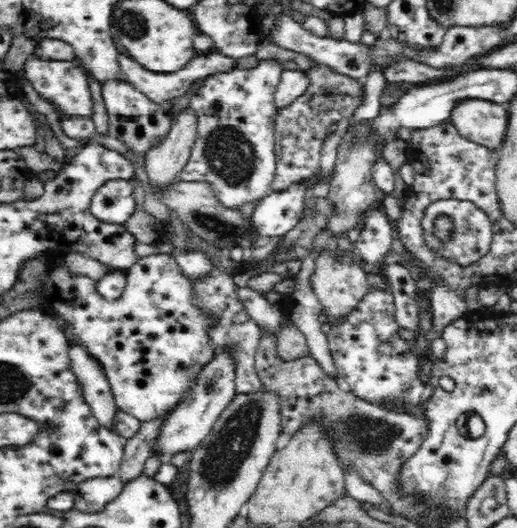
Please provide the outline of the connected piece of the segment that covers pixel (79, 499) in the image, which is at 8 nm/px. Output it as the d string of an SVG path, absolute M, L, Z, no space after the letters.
M119 476L90 478L73 492L74 507L83 512L101 512L107 502L117 498L124 483Z

